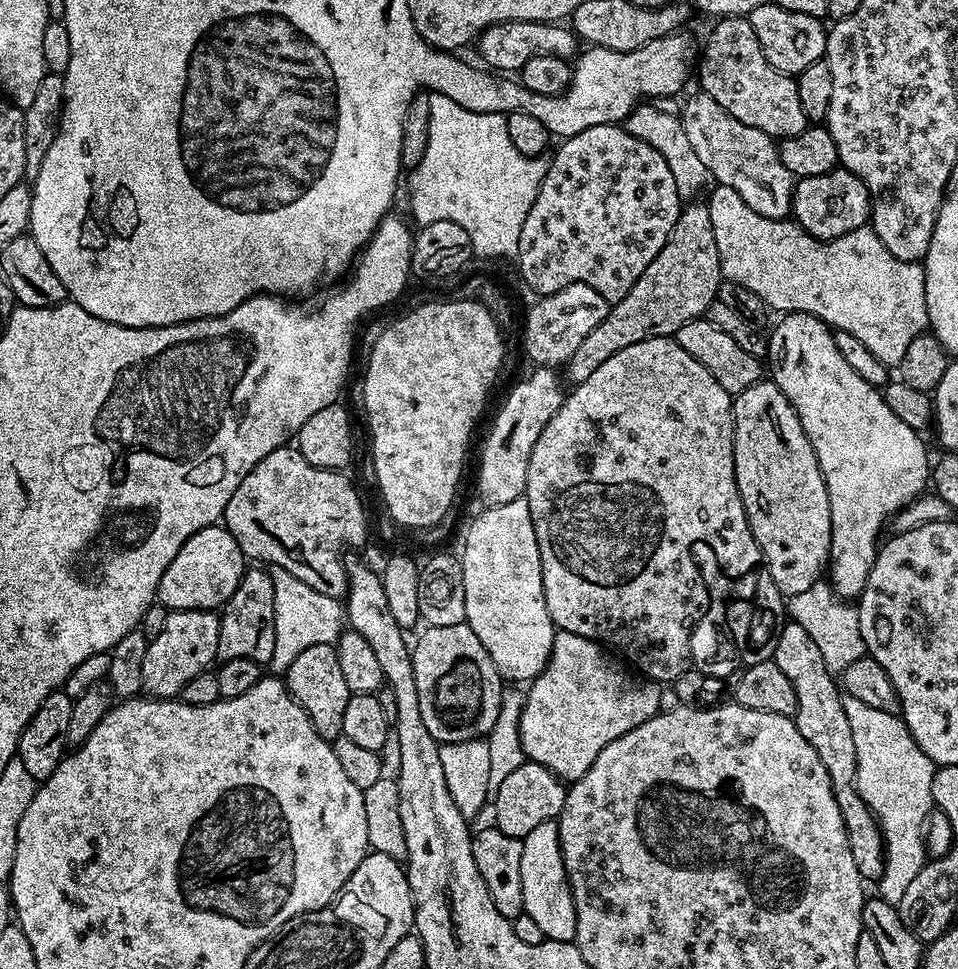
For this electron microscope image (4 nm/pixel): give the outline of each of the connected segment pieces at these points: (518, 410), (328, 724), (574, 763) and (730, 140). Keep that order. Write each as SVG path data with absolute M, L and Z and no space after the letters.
M536 366L531 370L525 380L518 381L509 390L480 452L480 496L488 506L514 502L524 496L534 442L546 430L546 422L558 414L566 395L565 385L562 380L560 385L551 367Z
M319 644L302 650L302 654L290 662L282 679L288 685L288 693L296 699L298 706L302 706L302 710L306 710L314 730L318 730L323 740L331 742L344 734L342 718L346 714L346 702L350 702L353 692L350 686L346 686L346 678L342 678L338 654L333 645Z
M557 631L548 665L526 688L520 722L521 746L525 757L533 764L546 766L565 782L580 780L582 774L586 774L586 770L594 766L594 758L598 758L598 754L602 754L602 750L606 750L610 742L642 726L642 722L659 712L661 685L657 681L631 674L636 675L597 641Z
M702 90L685 102L682 119L686 138L690 138L690 146L694 146L694 154L702 158L716 184L733 188L750 210L766 218L782 220L791 213L794 177L786 166L782 166L780 149L773 137L762 130L754 130L754 126L738 122L738 118L726 114L726 110Z

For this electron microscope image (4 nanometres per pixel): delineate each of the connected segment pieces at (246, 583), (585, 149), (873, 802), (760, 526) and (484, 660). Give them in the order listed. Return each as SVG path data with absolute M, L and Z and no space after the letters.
M264 566L245 567L238 582L238 590L234 590L234 594L219 613L219 618L217 661L250 658L262 666L267 665L272 659L276 645L274 582L271 571Z
M620 124L590 126L590 130L582 130L582 134L567 137L561 144L564 145L556 153L551 153L548 173L540 183L538 194L526 214L526 222L522 222L522 234L518 238L518 250L515 254L515 259L520 260L520 276L540 296L549 296L571 284L585 284L594 286L594 290L598 290L598 294L602 294L602 298L610 302L626 298L626 294L630 294L630 286L634 286L634 282L642 278L642 270L646 270L646 266L650 266L650 262L658 258L658 250L666 246L670 230L674 230L674 222L678 222L680 217L682 201L678 194L678 186L674 182L674 174L670 174L666 158L662 158L662 154L658 154L654 146L642 142L642 138L634 138L634 134L630 134L627 127Z
M851 698L844 700L846 718L850 718L850 730L854 734L856 750L856 786L855 790L876 816L880 830L884 833L884 872L878 881L878 896L886 902L899 905L906 886L924 868L926 863L926 825L933 815L932 783L937 765L918 746L918 742L904 725L903 719L895 712L874 710L866 702Z
M762 378L750 390L742 390L732 401L732 441L734 442L734 474L736 475L736 485L738 494L742 498L742 506L748 515L748 525L758 542L758 546L764 555L764 563L770 570L770 578L774 578L774 586L785 598L802 594L802 590L810 590L825 575L830 564L832 554L832 519L830 518L830 498L826 490L826 482L822 478L822 470L818 466L816 452L810 446L810 438L806 438L806 430L802 430L802 422L798 414L792 409L792 404L780 392L780 388L773 384L771 379Z
M466 622L458 626L425 627L423 631L416 644L414 640L412 665L414 686L418 686L418 707L422 710L422 722L426 722L426 730L430 730L430 734L439 745L487 737L498 721L499 710L502 707L502 692L506 684L500 671L494 666L486 646L478 642L478 634L474 634L474 630L470 630Z

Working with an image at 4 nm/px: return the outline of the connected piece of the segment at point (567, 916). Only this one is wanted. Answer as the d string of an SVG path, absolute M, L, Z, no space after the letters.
M556 820L542 822L523 838L522 846L522 898L524 915L534 918L542 929L545 940L572 942L576 939L576 907L572 887L568 884L568 871L560 849L560 826Z

